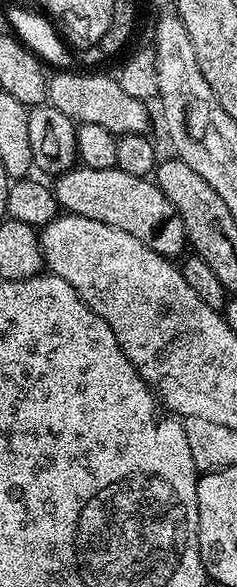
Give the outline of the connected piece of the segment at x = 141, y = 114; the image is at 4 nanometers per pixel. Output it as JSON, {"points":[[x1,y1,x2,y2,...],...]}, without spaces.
{"points":[[59,70,48,79,47,82,47,99,50,107,61,110,61,114,65,114,74,120,76,125,88,124,89,122,97,122,97,126,105,126,105,130,109,130,114,136,138,136,148,131,147,127,152,127,153,118,147,113,148,105,144,101,125,94,125,90,121,90,118,79,114,75,111,76,94,76,91,72,75,72,76,70]]}

